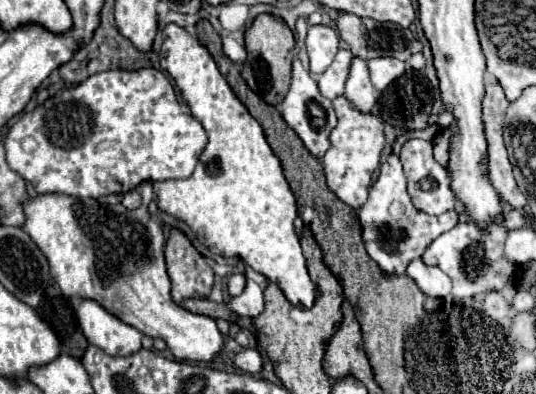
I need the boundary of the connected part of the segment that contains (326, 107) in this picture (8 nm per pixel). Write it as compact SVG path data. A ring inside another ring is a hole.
M293 59L291 87L289 87L283 103L279 105L279 113L285 119L285 123L301 137L301 141L309 149L309 153L313 157L317 157L317 159L323 159L323 155L331 147L329 133L337 125L337 117L335 117L335 111L333 111L333 103L319 93L317 81L309 75L307 69L303 69L303 65L301 65L299 59Z

